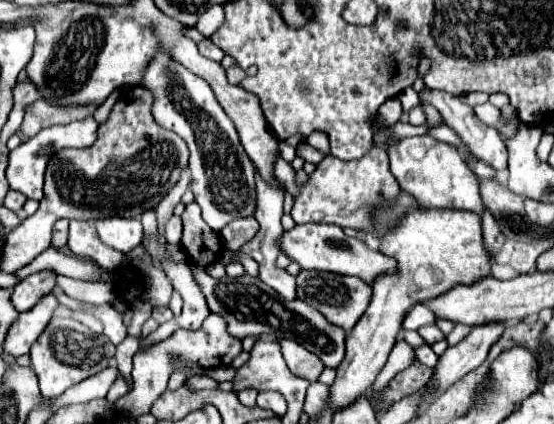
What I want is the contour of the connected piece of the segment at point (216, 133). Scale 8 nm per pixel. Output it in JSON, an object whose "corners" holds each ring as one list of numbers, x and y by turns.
{"corners":[[159,53,153,63,149,63,141,85,149,87,155,95,153,117,157,119,157,123,181,135,189,145,189,171,193,177,191,191,201,207,205,223,211,229,221,231,233,219,251,217,257,207,257,169,245,155,245,149,239,143,237,129,229,115,217,103,209,83,193,75,181,63]]}

